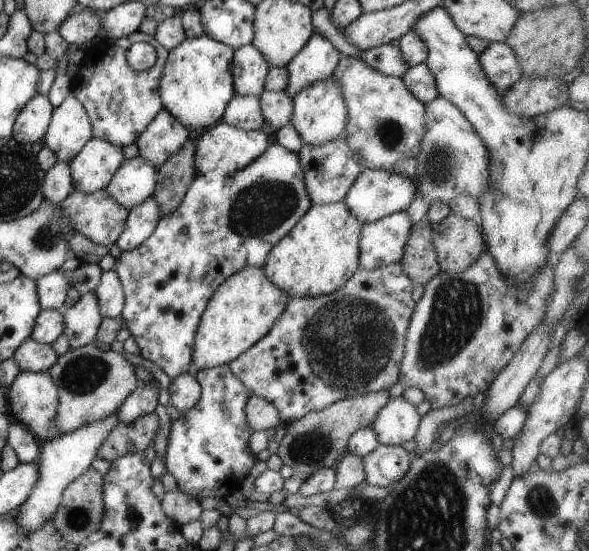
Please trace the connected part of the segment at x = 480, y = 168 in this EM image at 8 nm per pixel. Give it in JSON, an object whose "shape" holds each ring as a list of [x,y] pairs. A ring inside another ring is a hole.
{"shape":[[[439,96],[425,105],[426,129],[417,151],[417,173],[412,177],[417,196],[431,205],[434,201],[451,203],[457,195],[471,195],[479,201],[487,189],[489,155],[481,137],[451,101]]]}

